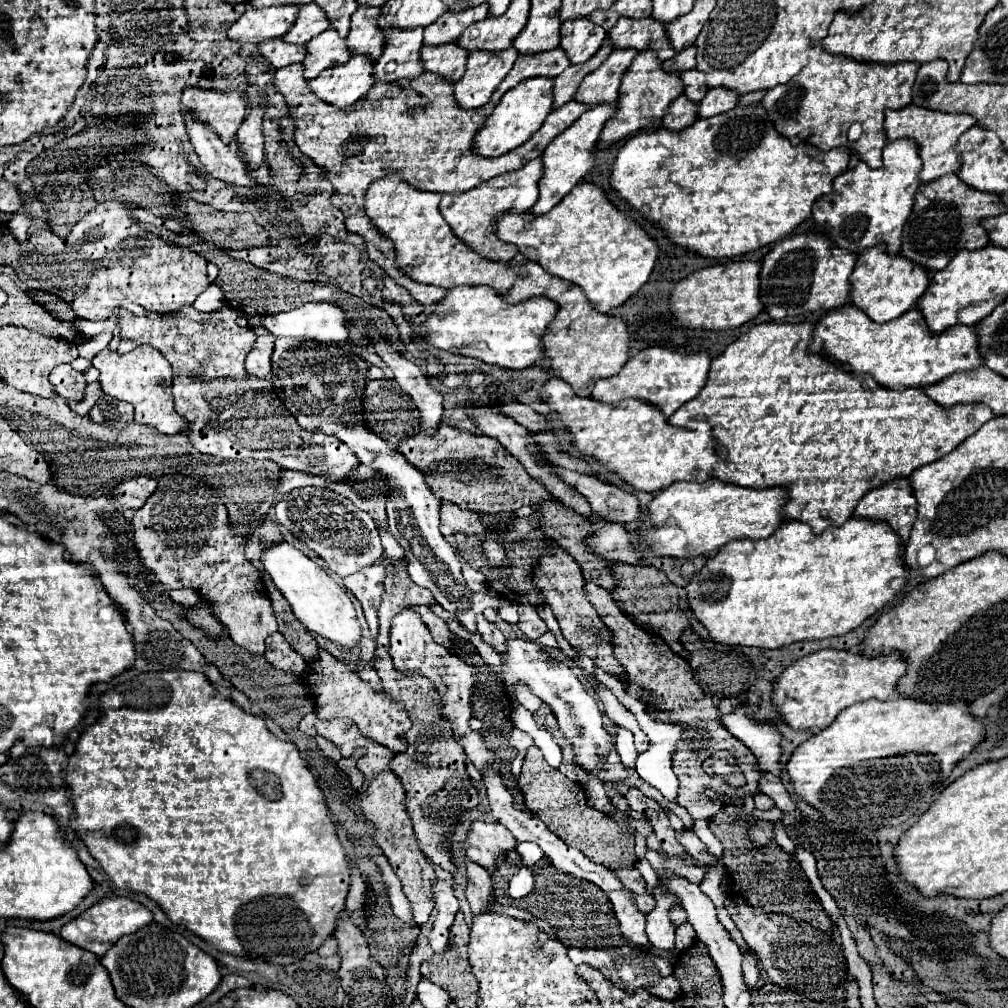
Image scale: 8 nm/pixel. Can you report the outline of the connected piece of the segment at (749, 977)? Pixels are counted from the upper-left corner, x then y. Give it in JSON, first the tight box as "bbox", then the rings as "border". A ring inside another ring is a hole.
{"bbox":[743,950,759,992],"border":[[[751,950],[743,958],[743,976],[745,976],[745,984],[749,984],[749,992],[751,992],[757,986],[757,980],[759,980],[759,970],[755,966]]]}

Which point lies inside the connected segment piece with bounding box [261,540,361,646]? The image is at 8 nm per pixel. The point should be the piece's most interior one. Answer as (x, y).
(316, 599)

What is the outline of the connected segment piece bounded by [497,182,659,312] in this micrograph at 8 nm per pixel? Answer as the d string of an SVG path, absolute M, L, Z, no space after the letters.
M593 182L577 184L547 214L503 214L497 222L497 236L515 244L527 260L541 264L549 274L581 286L599 312L609 312L635 294L649 280L659 256L659 244L643 226L615 208L605 190Z

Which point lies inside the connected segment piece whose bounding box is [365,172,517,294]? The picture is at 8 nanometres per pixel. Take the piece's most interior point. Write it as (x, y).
(426, 249)

